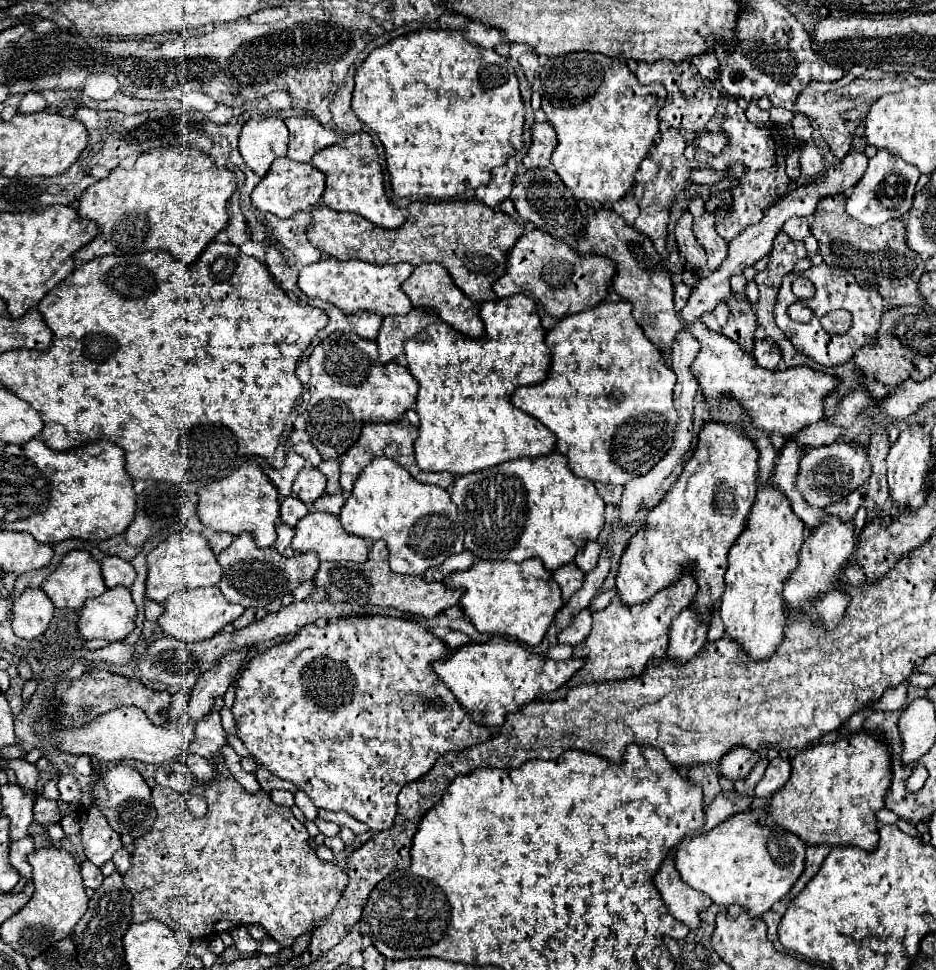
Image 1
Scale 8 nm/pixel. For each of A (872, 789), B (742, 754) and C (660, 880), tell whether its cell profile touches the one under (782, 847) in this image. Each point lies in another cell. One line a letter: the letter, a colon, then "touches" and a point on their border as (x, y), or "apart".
A: touches (789, 831)
B: apart
C: touches (686, 882)

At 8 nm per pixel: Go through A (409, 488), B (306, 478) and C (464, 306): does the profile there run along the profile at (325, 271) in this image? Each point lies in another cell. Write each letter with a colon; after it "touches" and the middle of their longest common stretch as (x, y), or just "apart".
A: apart
B: apart
C: touches (404, 290)

